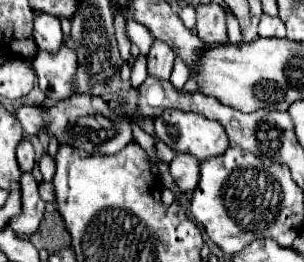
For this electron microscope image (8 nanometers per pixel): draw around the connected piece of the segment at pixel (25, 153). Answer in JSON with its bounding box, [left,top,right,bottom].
[17,140,35,172]

